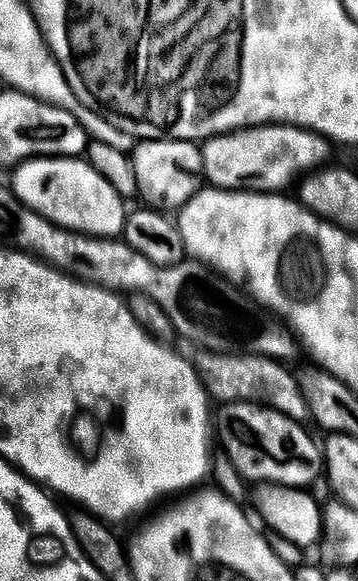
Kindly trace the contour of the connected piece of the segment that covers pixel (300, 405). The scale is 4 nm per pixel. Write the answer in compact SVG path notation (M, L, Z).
M206 350L198 354L200 356L194 357L193 363L199 379L203 381L203 387L214 399L216 396L223 400L224 405L246 402L272 408L274 412L280 412L300 422L308 419L307 403L299 388L296 373L291 373L280 361L269 356L224 354Z

